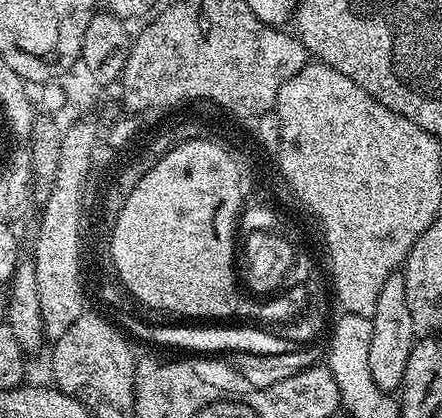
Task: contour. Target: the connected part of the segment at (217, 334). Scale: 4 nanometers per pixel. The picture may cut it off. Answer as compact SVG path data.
M125 315L122 322L123 327L133 336L133 334L148 342L158 344L160 346L170 346L172 350L178 350L174 348L180 348L182 352L190 354L205 354L214 355L219 352L244 352L244 353L260 353L260 354L284 354L292 353L301 349L301 343L294 340L284 340L277 332L270 330L270 332L258 328L256 326L226 326L224 324L182 324L186 326L180 326L178 324L148 324L138 318L137 315Z

